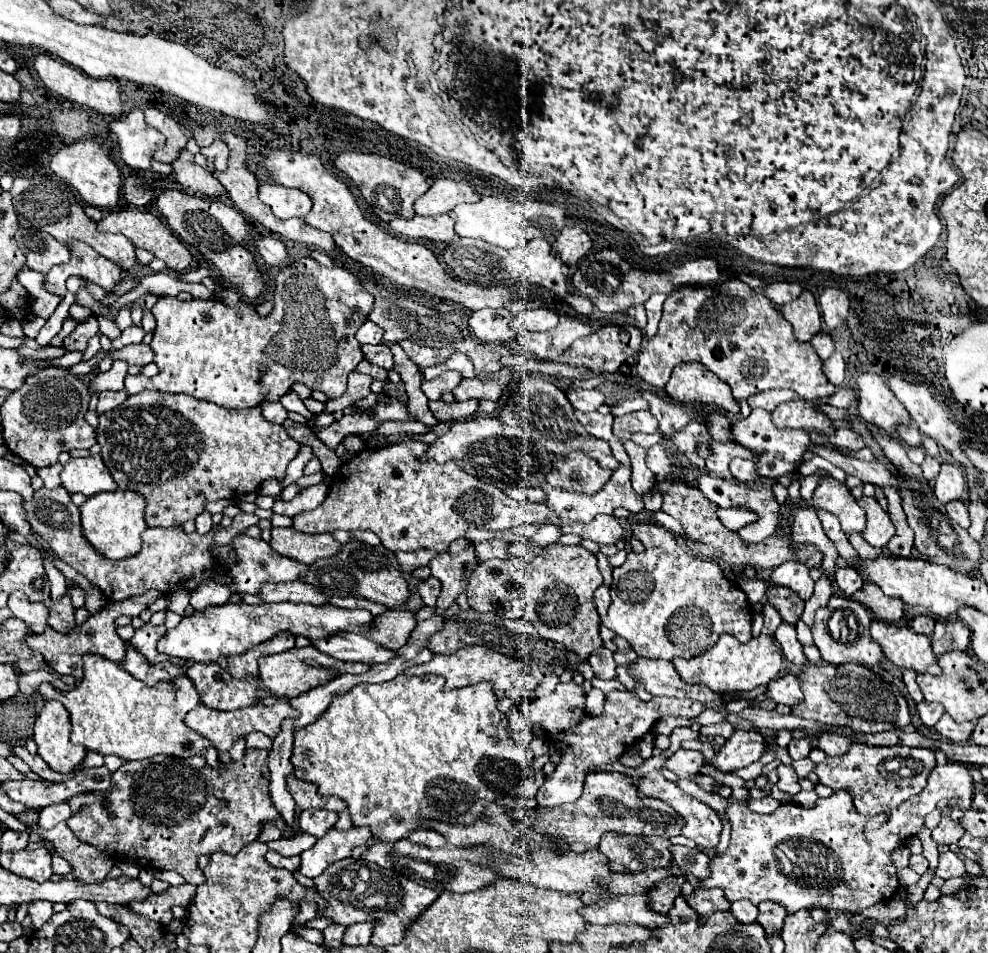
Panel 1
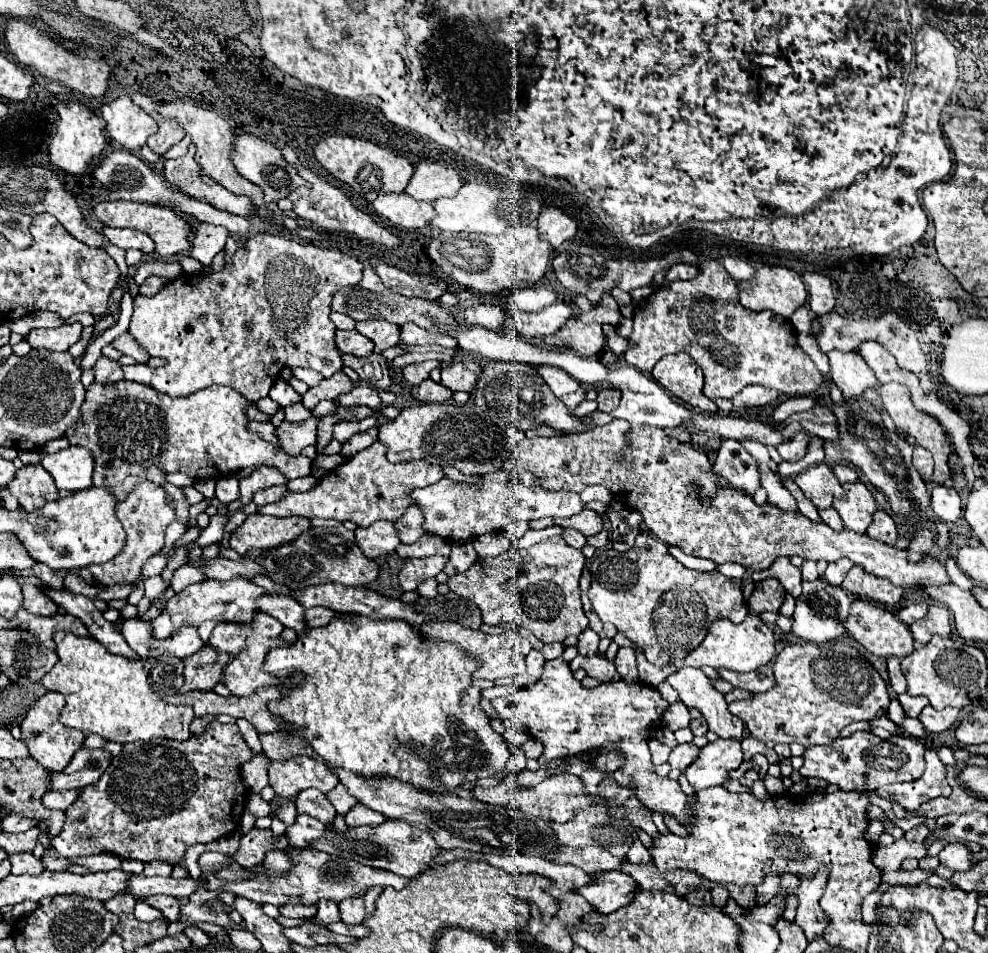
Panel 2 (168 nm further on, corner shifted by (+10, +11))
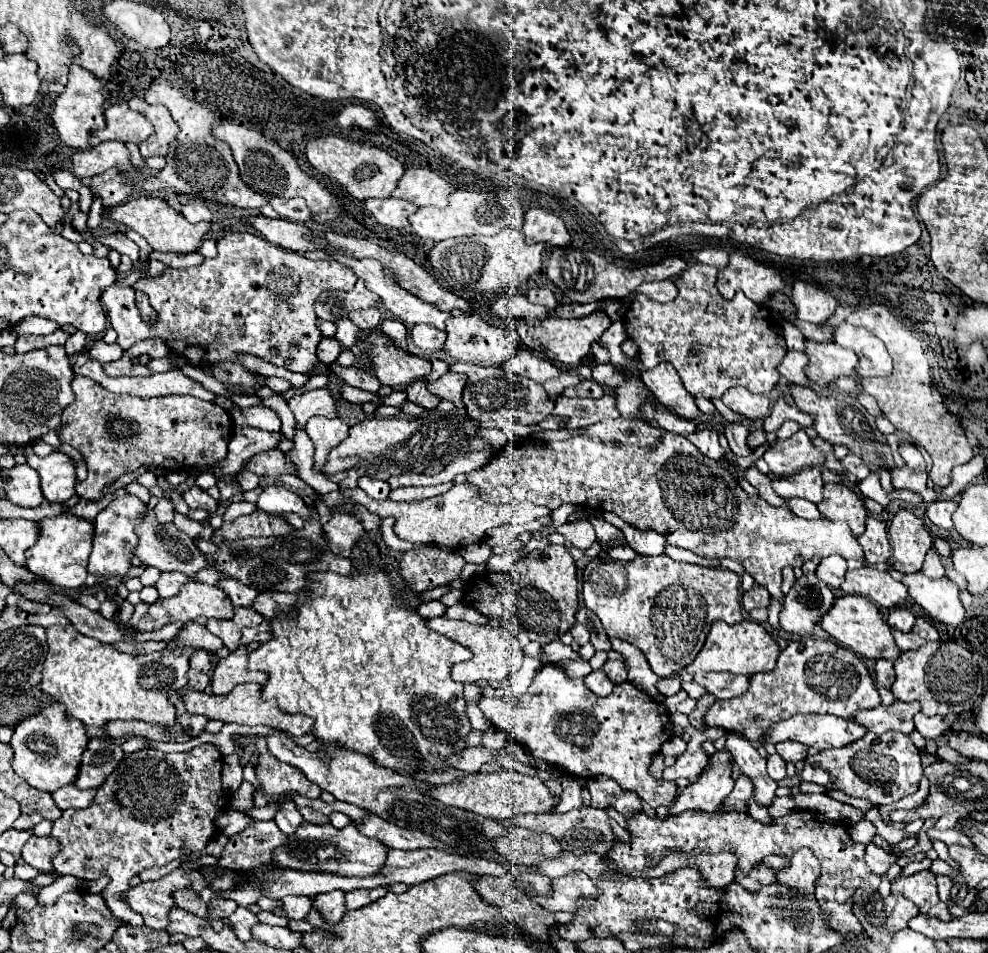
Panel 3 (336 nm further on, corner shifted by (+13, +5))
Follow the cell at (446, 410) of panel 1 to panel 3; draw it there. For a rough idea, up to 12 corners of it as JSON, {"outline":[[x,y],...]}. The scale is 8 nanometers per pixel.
{"outline":[[423,379],[407,387],[407,399],[435,409],[441,401],[427,391]]}

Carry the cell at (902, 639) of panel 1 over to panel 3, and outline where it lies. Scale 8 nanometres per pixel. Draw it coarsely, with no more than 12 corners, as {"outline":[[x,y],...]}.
{"outline":[[859,595],[839,597],[821,627],[867,659],[901,651],[883,613]]}

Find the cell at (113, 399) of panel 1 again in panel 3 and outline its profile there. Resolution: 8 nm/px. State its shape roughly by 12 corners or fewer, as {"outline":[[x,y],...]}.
{"outline":[[121,359],[105,363],[107,377],[119,375],[151,375],[151,371],[129,359]]}

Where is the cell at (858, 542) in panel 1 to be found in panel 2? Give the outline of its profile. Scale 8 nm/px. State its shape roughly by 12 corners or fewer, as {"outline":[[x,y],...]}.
{"outline":[[832,507],[818,509],[826,525],[836,531],[844,529],[840,515]]}

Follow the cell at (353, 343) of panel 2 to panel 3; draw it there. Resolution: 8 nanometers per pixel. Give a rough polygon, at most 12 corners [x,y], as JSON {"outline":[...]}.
{"outline":[[323,337],[319,361],[331,365],[341,355],[341,343]]}

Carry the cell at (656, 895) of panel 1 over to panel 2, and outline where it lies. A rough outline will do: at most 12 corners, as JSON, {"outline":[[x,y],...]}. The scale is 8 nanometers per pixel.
{"outline":[[592,873],[578,893],[602,915],[632,903],[636,881]]}

